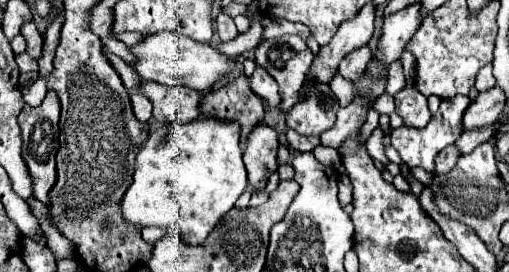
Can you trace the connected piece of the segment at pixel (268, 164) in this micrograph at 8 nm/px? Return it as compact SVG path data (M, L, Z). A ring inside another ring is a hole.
M258 124L248 134L248 148L244 150L244 164L248 170L248 182L252 188L262 190L272 172L276 172L276 150L278 150L278 136L274 128L266 124Z

